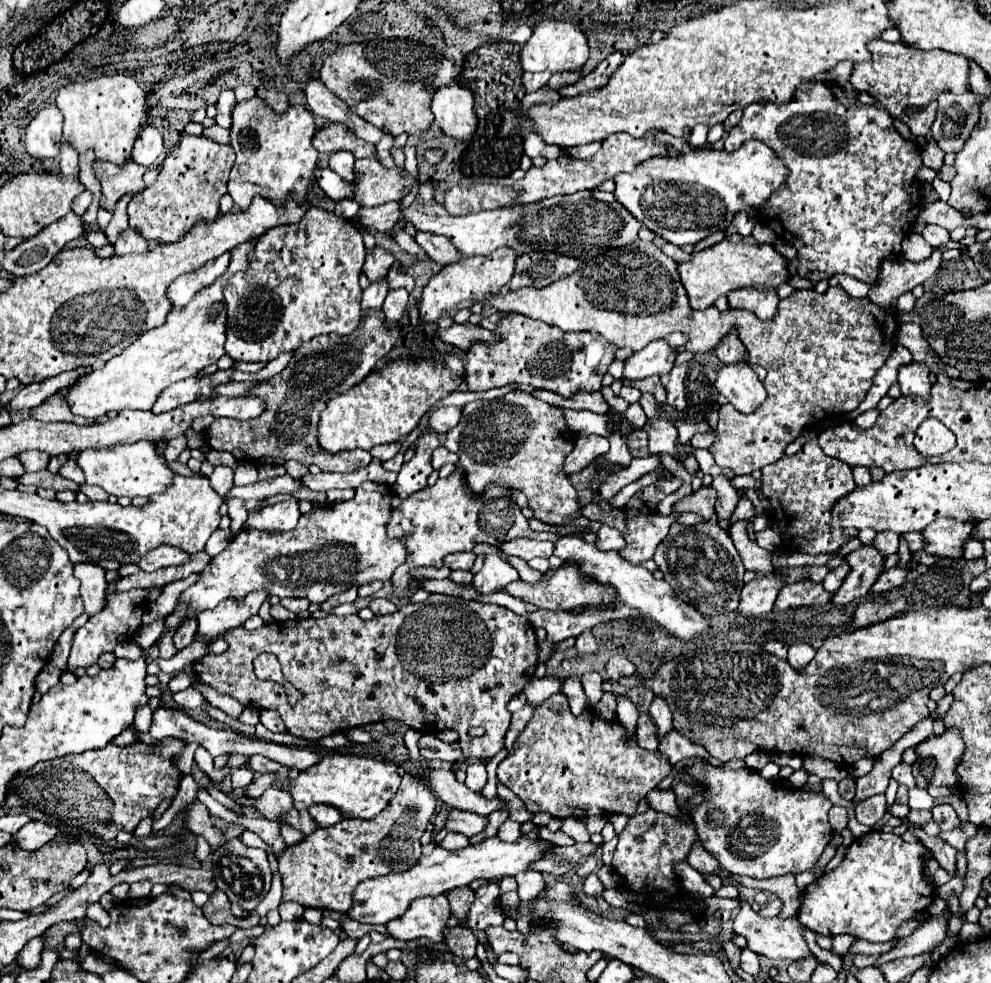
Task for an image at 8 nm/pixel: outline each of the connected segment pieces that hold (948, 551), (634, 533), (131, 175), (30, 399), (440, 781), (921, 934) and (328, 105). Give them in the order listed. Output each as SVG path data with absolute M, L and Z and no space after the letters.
M938 519L930 523L924 531L924 551L938 557L962 557L962 545L970 539L974 523L962 521L946 521Z
M626 509L626 547L618 551L626 561L634 565L642 565L644 561L652 559L656 553L658 543L668 535L670 525L674 523L674 517L662 517L656 513L642 515L642 513L630 513Z
M96 161L94 171L102 183L102 199L100 207L106 211L112 211L118 199L126 193L140 193L146 185L142 175L146 173L146 167L130 161L126 167L118 167L110 161Z
M82 367L82 369L74 369L68 373L60 373L56 377L50 377L42 383L34 383L34 385L26 385L22 387L16 397L4 407L6 411L16 411L16 409L34 409L38 405L42 405L48 397L52 397L54 393L58 393L60 389L66 389L68 385L74 385L74 381L78 381L82 375L90 373L90 367Z
M422 769L422 775L432 783L434 793L448 805L460 811L472 811L478 815L490 815L496 809L508 807L502 799L488 801L478 793L472 793L464 783L458 783L452 771L444 769Z
M948 915L930 917L930 921L926 925L922 925L916 933L912 933L910 937L900 939L890 953L880 955L874 963L874 967L882 967L884 963L894 961L894 959L914 957L914 955L922 955L922 953L932 951L934 947L938 947L944 941L946 925L948 925Z
M310 79L304 87L304 93L308 99L308 109L316 117L322 117L322 119L328 119L334 123L342 123L356 137L360 137L372 145L380 143L380 139L386 137L386 133L382 129L370 125L368 121L362 121L362 117L358 117L354 111L350 111L350 107L344 105L342 99L338 99L332 91L328 91L320 79Z

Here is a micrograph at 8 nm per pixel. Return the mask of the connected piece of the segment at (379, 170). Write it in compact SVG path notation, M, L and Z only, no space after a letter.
M358 159L354 163L354 173L354 201L362 207L378 207L388 201L400 201L404 197L404 191L412 187L412 177L406 171L400 175L398 169L386 169L374 159Z

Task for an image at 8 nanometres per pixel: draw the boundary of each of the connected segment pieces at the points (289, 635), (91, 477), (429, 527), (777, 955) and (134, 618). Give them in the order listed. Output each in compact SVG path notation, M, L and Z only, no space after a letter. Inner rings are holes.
M440 593L430 595L424 603L408 603L392 615L374 617L370 621L362 621L356 613L348 617L328 615L322 619L310 617L286 623L274 621L256 631L236 627L226 631L224 639L228 649L222 655L208 653L200 661L192 663L192 673L196 679L210 685L218 693L238 699L246 707L276 709L284 719L286 729L296 737L322 739L330 733L344 731L346 727L352 729L362 723L396 719L422 733L440 733L444 729L458 731L466 759L488 759L504 749L504 735L512 717L506 705L534 677L538 665L538 639L526 617L520 617L500 605L466 601L456 595ZM264 651L278 657L284 679L302 691L302 701L290 705L284 685L256 679L252 661L256 653ZM472 727L484 727L484 737L470 737L468 731Z
M152 441L114 445L100 451L82 451L76 455L76 461L84 471L88 485L98 485L108 495L116 497L150 497L154 493L164 493L164 489L168 489L168 485L174 481L174 471L168 467L168 461L162 453L158 453L156 443Z
M456 469L450 477L438 479L434 487L426 487L418 493L414 493L410 499L402 501L400 507L392 511L392 519L388 523L388 535L390 537L406 537L406 549L408 559L402 567L398 567L392 575L392 591L398 595L398 599L408 599L412 595L412 569L418 567L442 567L444 557L448 553L458 551L472 551L476 543L488 543L488 545L500 545L502 541L510 541L514 537L532 537L539 541L556 542L556 533L535 532L528 527L526 517L518 511L518 505L508 493L508 489L502 489L498 485L490 485L482 499L474 501L470 491L464 489L462 483L462 469Z
M740 895L739 900L741 909L740 913L734 917L734 933L746 937L748 949L752 949L754 953L766 955L770 959L792 959L792 961L796 961L796 959L802 959L802 957L810 955L810 949L808 949L808 945L804 941L804 935L802 935L804 929L798 925L798 917L788 917L788 919L762 917L748 905L744 896Z
M114 583L108 585L108 605L96 613L94 617L88 619L88 623L84 627L80 627L74 635L74 643L72 643L72 651L68 657L68 671L74 673L76 669L88 669L90 665L94 665L98 661L98 657L106 651L114 651L114 647L124 641L130 639L134 635L134 631L138 631L138 627L142 625L140 617L146 611L146 599L142 595L140 589L132 589L126 593L118 593L114 589Z

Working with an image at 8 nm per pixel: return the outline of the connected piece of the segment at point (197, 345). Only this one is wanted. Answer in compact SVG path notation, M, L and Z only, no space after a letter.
M254 239L234 247L230 251L232 259L226 273L214 281L210 287L200 291L190 305L182 311L170 311L166 325L158 329L150 329L150 333L142 333L134 345L124 349L120 355L112 357L108 363L92 371L90 375L82 377L74 389L68 391L68 405L74 415L82 417L102 417L112 411L122 409L152 409L158 395L176 381L196 375L204 367L216 363L224 355L224 341L226 341L226 301L222 289L226 281L246 269L250 249L254 249Z

